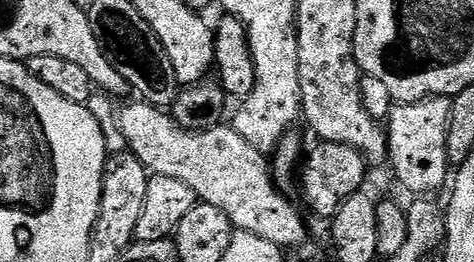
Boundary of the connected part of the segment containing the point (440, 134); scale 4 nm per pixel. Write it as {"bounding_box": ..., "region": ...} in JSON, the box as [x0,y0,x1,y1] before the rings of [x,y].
{"bounding_box":[387,96,451,194],"region":[[[433,96],[430,100],[420,100],[414,104],[394,103],[387,117],[387,135],[389,137],[388,167],[393,167],[393,176],[413,194],[437,194],[451,176],[451,165],[447,158],[447,126],[451,114],[451,99],[448,96]]]}

